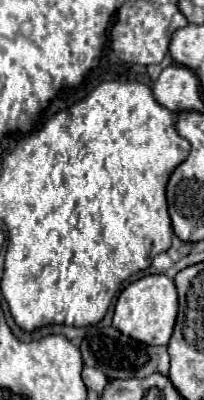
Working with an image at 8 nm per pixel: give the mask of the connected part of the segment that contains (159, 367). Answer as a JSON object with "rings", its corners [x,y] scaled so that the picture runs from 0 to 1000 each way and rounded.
{"rings":[[[451,813],[422,828],[422,843],[392,863],[412,913],[471,918],[510,928],[529,948],[637,948],[637,943],[725,943],[745,933],[824,933],[824,883],[814,868],[745,868],[706,863],[686,853],[657,853],[618,838],[598,838],[559,818],[500,818],[500,813]]]}

